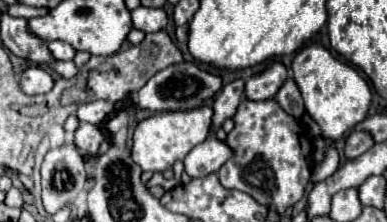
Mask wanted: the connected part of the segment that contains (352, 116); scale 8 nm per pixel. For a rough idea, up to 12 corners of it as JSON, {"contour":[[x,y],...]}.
{"contour":[[311,44],[293,58],[307,114],[327,142],[371,106],[359,72]]}

